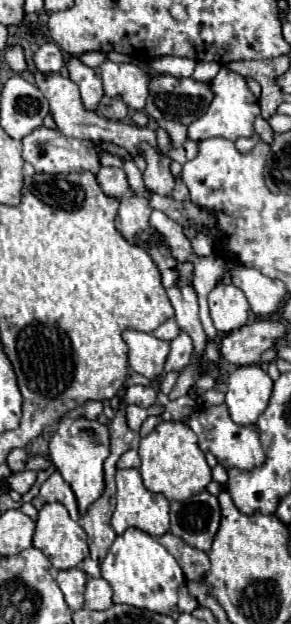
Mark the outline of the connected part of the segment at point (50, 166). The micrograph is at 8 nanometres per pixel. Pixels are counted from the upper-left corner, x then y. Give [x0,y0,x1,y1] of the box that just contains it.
[22,125,147,173]

